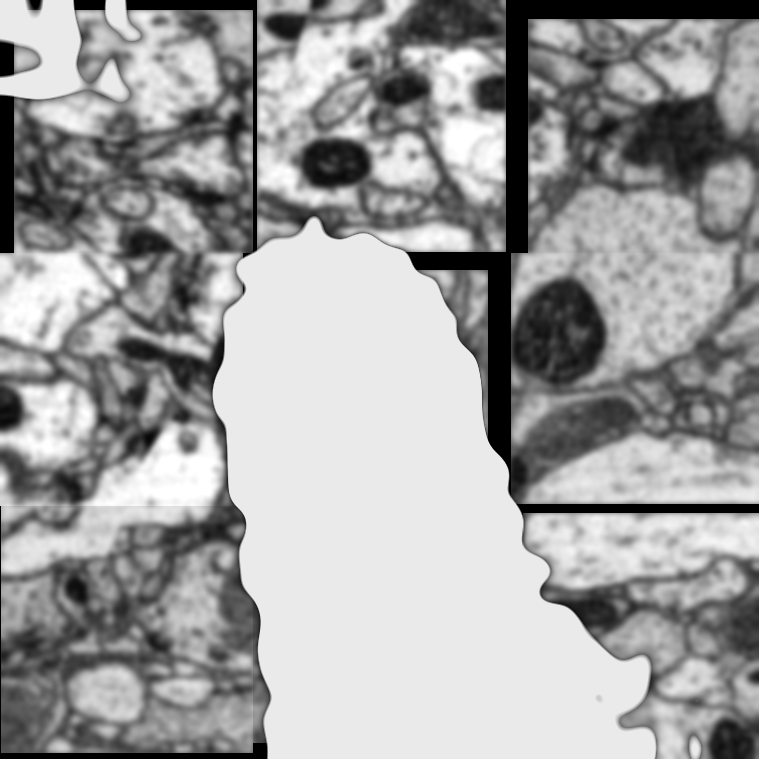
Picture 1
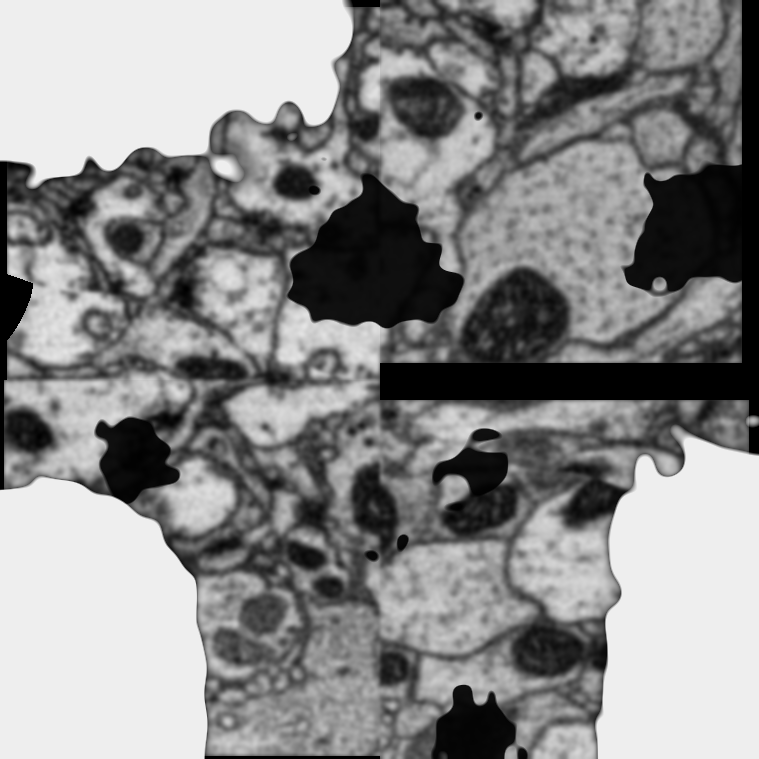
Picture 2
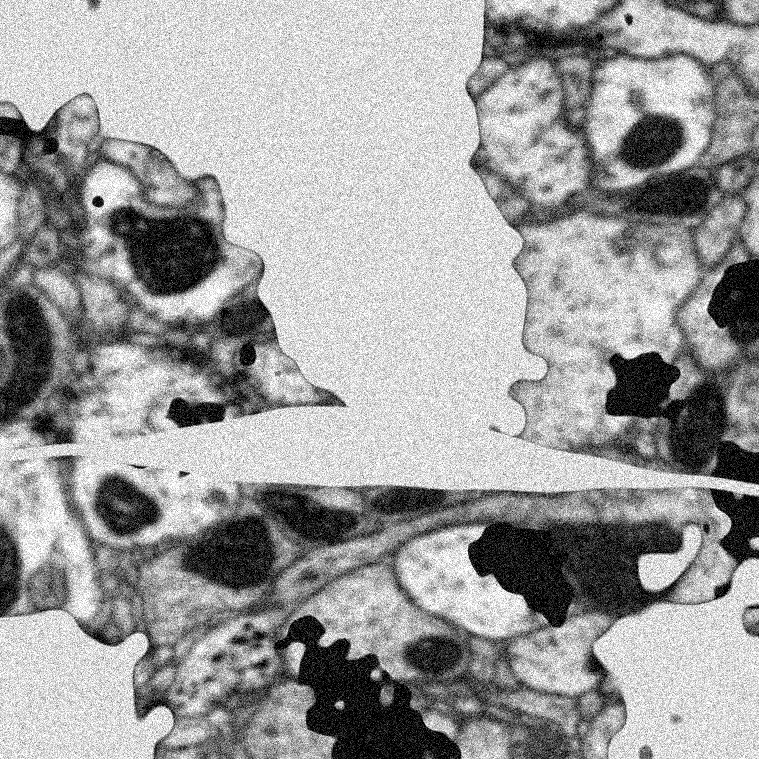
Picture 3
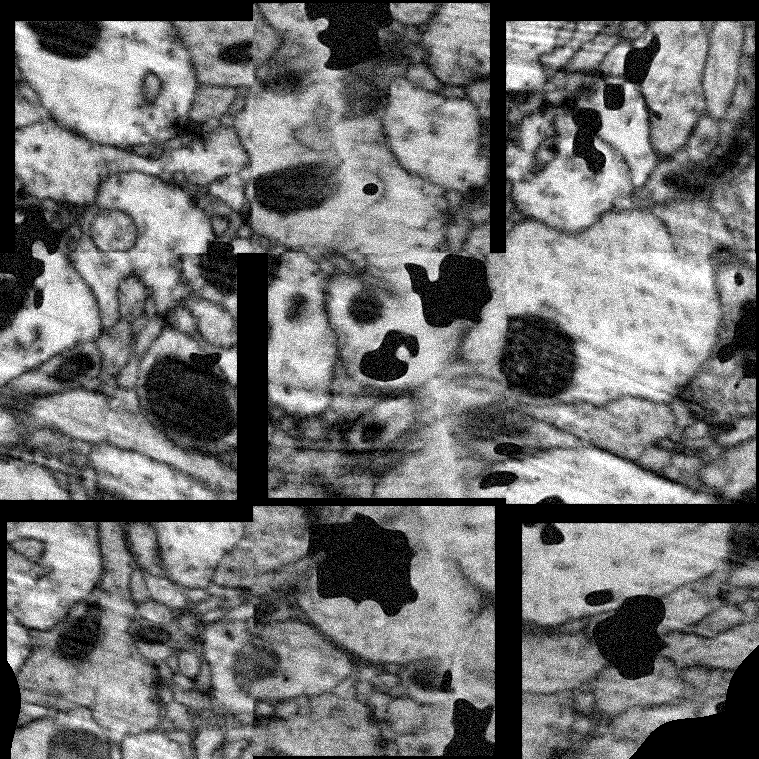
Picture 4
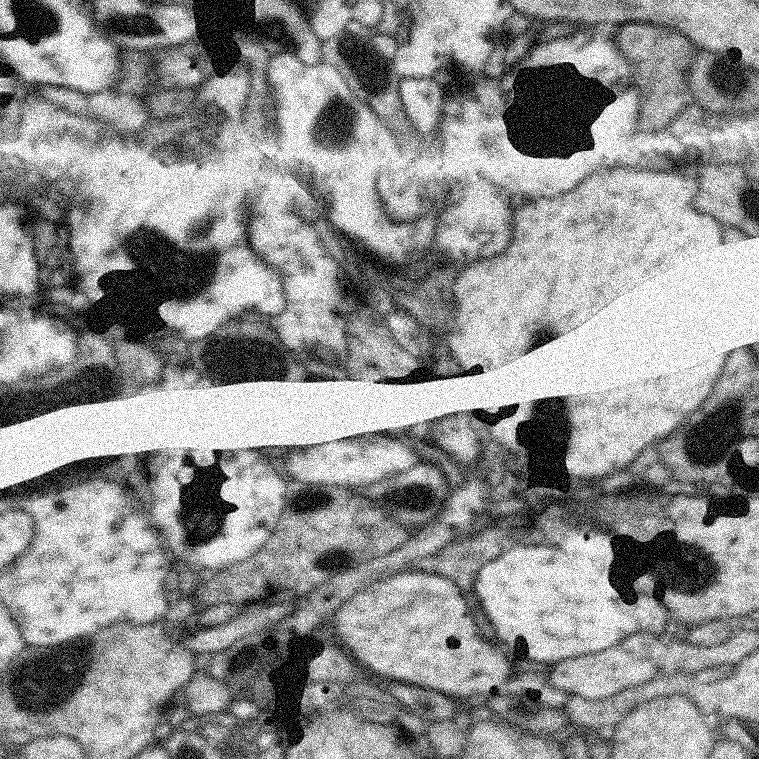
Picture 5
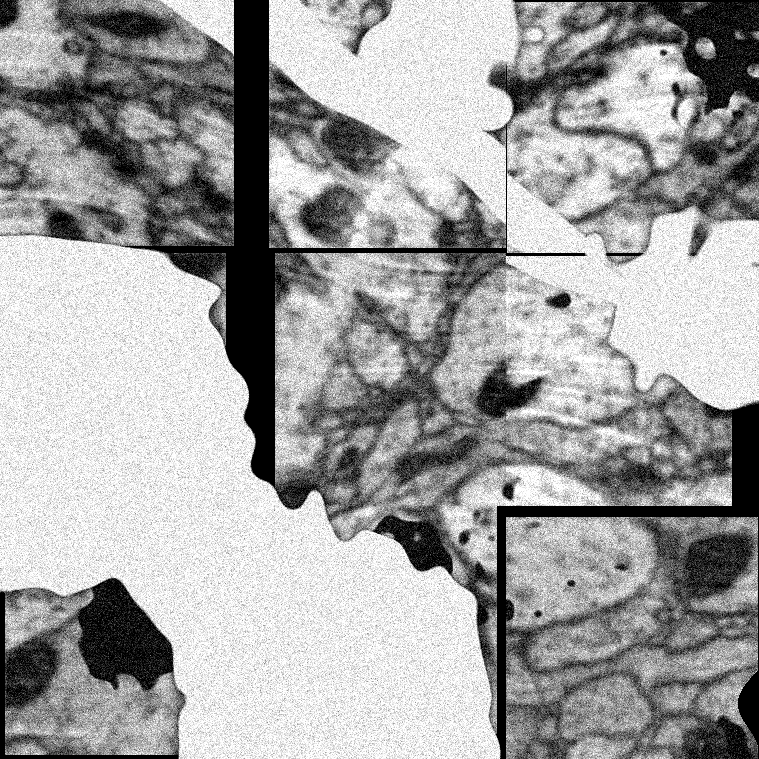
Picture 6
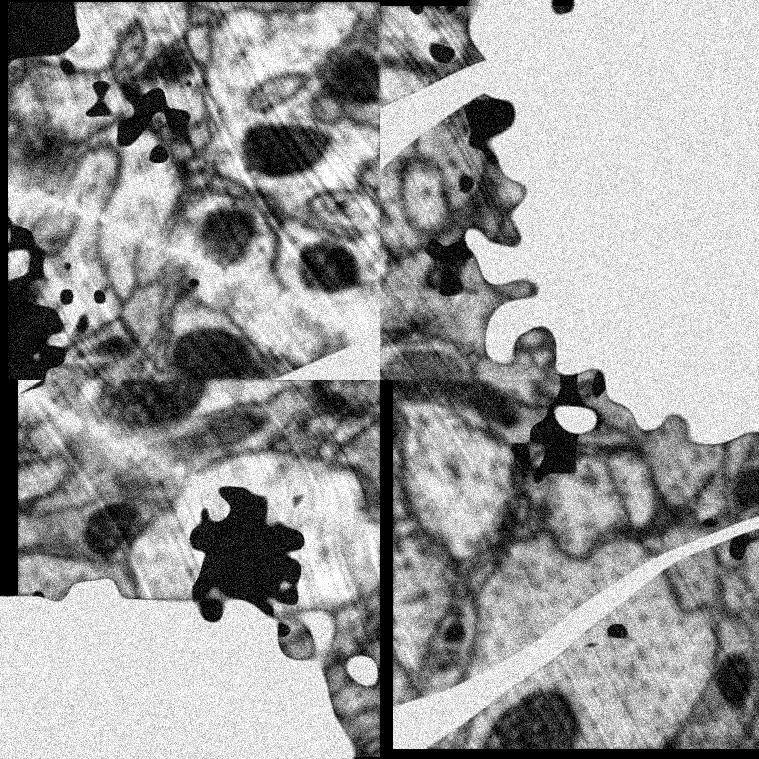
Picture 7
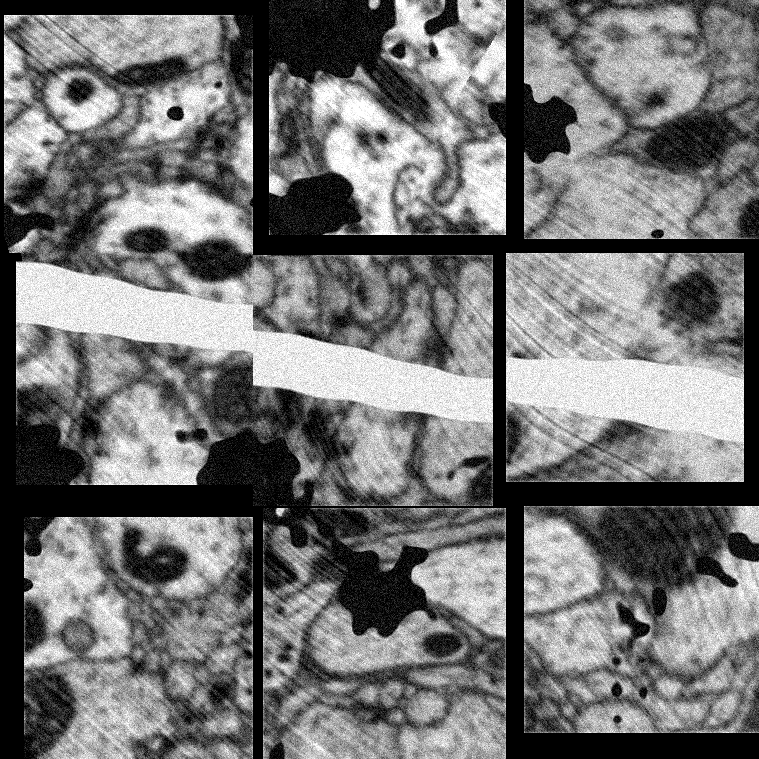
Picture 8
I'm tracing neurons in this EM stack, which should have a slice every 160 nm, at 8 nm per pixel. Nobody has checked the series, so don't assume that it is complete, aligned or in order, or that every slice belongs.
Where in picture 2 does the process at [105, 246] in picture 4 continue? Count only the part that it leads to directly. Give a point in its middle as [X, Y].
[38, 301]

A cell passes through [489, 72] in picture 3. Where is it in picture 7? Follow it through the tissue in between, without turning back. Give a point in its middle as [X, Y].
[460, 480]

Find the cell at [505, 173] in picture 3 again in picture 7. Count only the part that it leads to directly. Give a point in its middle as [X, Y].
[579, 495]

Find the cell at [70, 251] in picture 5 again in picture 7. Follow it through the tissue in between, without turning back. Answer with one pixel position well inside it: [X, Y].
[147, 185]

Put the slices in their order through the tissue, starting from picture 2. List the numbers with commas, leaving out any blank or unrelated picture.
2, 1, 7, 4, 6, 5, 8, 3

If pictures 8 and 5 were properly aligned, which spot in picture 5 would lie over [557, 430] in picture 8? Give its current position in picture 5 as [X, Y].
[583, 456]

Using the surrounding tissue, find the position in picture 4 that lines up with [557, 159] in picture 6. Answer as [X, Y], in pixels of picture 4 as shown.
[552, 177]

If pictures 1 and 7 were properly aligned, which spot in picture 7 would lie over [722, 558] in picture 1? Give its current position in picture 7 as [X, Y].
[345, 611]

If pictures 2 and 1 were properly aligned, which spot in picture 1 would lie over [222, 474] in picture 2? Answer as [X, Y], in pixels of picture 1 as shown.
[198, 450]

